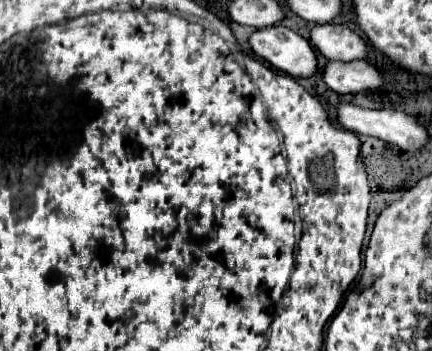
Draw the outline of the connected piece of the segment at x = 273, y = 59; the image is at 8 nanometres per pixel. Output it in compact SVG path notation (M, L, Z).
M272 26L254 32L250 36L250 46L258 58L264 58L274 68L294 78L310 78L318 70L312 44L286 26Z

